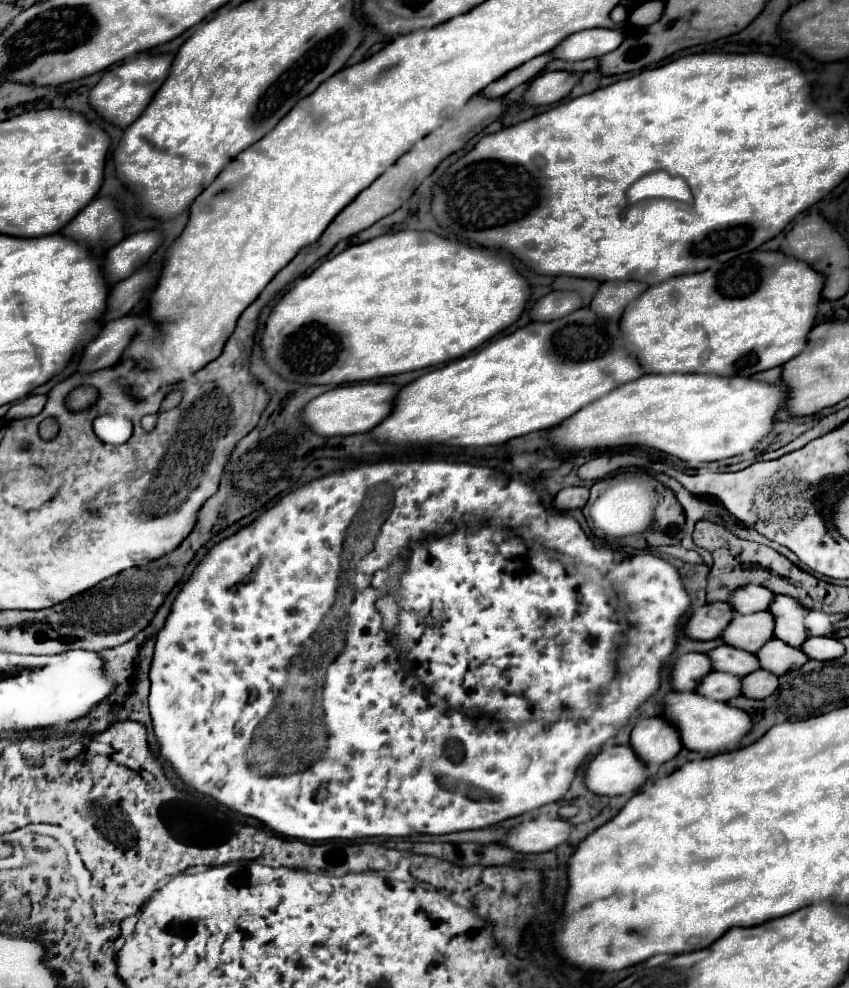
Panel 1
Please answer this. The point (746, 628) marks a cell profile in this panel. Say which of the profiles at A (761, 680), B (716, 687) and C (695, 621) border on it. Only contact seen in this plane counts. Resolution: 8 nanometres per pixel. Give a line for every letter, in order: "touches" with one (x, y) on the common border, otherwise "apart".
A: apart
B: apart
C: touches (727, 625)

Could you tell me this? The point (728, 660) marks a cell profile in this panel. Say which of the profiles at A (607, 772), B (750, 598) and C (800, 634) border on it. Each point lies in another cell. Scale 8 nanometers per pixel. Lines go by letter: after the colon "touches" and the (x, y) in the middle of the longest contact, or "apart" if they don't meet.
A: apart
B: apart
C: apart

